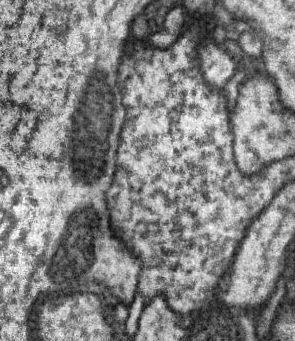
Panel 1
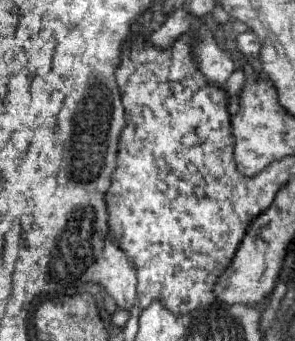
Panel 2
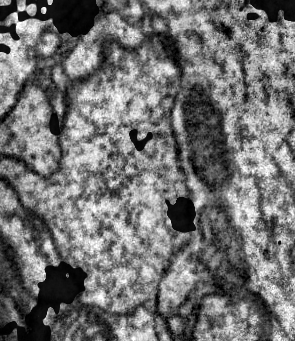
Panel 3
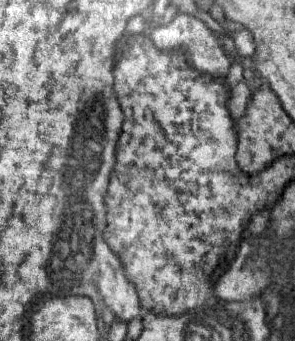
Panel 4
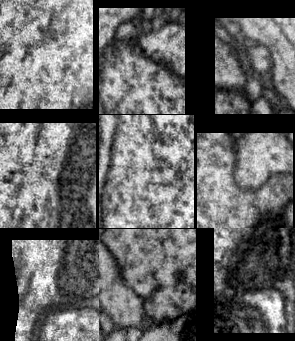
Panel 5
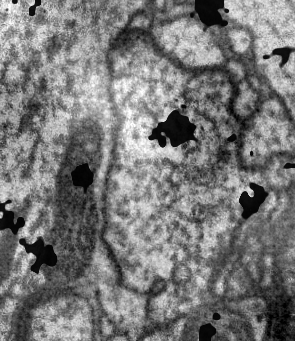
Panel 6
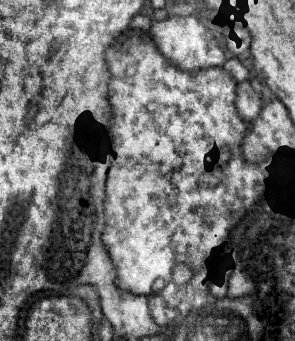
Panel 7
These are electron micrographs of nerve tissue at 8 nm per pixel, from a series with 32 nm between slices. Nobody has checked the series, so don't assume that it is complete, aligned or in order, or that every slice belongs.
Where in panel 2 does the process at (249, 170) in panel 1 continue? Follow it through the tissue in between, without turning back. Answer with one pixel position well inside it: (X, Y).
(264, 131)

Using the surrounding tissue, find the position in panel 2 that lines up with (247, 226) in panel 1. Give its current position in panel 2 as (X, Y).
(247, 226)

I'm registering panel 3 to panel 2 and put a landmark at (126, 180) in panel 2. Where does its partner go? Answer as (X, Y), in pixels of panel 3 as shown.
(168, 180)

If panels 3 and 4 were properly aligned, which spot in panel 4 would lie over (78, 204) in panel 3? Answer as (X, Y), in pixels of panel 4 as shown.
(216, 204)

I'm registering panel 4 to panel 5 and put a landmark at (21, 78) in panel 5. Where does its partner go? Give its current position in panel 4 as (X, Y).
(27, 84)

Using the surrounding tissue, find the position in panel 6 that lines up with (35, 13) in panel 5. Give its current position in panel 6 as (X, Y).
(41, 19)

